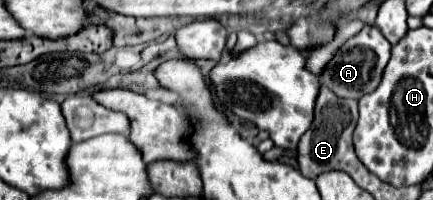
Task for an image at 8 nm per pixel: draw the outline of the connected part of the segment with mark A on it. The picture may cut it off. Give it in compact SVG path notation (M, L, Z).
M365 25L355 37L347 39L337 49L337 55L333 55L333 59L325 65L325 71L321 73L321 83L337 97L361 99L361 95L367 95L377 89L389 59L391 59L391 45L387 43L387 39L381 35L377 27Z

